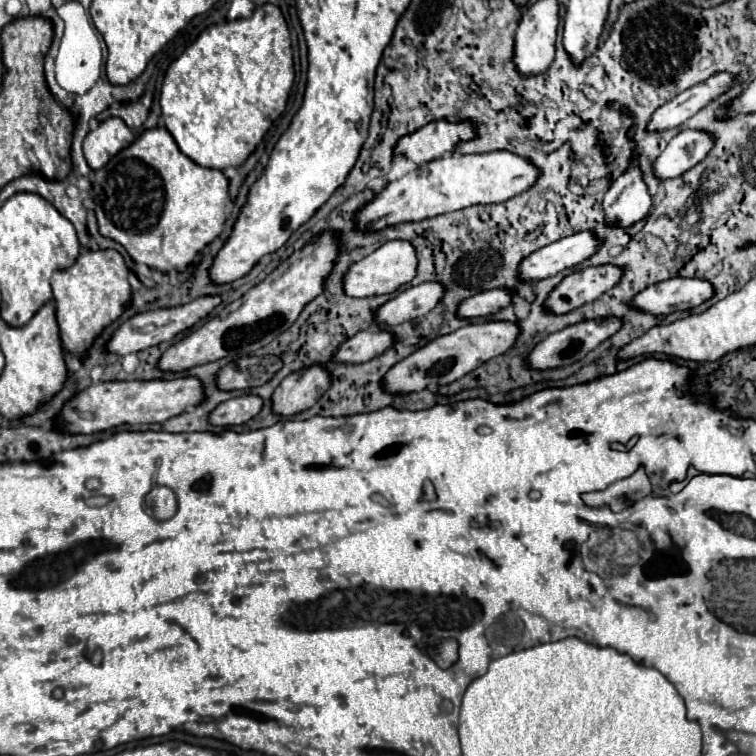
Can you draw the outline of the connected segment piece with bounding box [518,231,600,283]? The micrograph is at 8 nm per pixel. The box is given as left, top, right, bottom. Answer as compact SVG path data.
M580 231L576 235L564 237L524 257L518 265L518 281L534 283L546 277L554 277L566 267L574 267L586 261L598 251L598 247L600 241L590 231Z

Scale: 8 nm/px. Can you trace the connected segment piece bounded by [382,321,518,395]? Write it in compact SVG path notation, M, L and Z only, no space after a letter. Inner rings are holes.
M486 321L486 323L470 323L470 325L466 325L466 327L462 327L462 329L458 329L458 331L454 331L454 333L448 333L448 335L442 335L442 337L436 337L434 341L430 341L430 343L426 343L422 349L418 349L418 351L414 351L410 357L406 357L406 359L402 359L402 361L398 361L388 373L386 373L386 377L382 379L382 387L386 389L386 393L412 393L412 391L422 391L422 389L426 389L430 383L440 383L442 379L444 379L444 383L448 385L448 383L452 383L452 381L456 381L456 379L460 379L460 377L464 377L466 373L470 373L470 371L474 371L476 367L480 367L482 363L486 363L488 359L492 359L492 357L496 357L496 355L502 355L502 353L506 353L512 345L514 345L514 341L516 341L516 337L518 337L518 327L514 325L514 323L510 323L510 321ZM444 359L448 359L448 361L454 361L454 365L452 367L448 367L448 373L442 377L442 379L436 379L436 377L428 377L428 371L438 363L438 361L444 361Z

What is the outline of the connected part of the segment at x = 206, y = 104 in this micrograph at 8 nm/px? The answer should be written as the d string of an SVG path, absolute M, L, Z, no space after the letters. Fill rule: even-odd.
M266 3L256 7L250 17L206 27L198 39L168 65L160 93L162 119L180 151L194 163L210 169L238 167L262 141L272 121L284 111L292 83L294 67L288 25L282 11Z

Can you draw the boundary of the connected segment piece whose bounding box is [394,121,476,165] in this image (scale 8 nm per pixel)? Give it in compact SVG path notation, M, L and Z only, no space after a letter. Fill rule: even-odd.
M436 121L414 131L412 135L402 137L394 153L396 157L406 157L422 165L444 153L454 153L454 145L458 143L458 139L468 141L474 135L476 135L474 125L470 121L458 121L458 123Z

